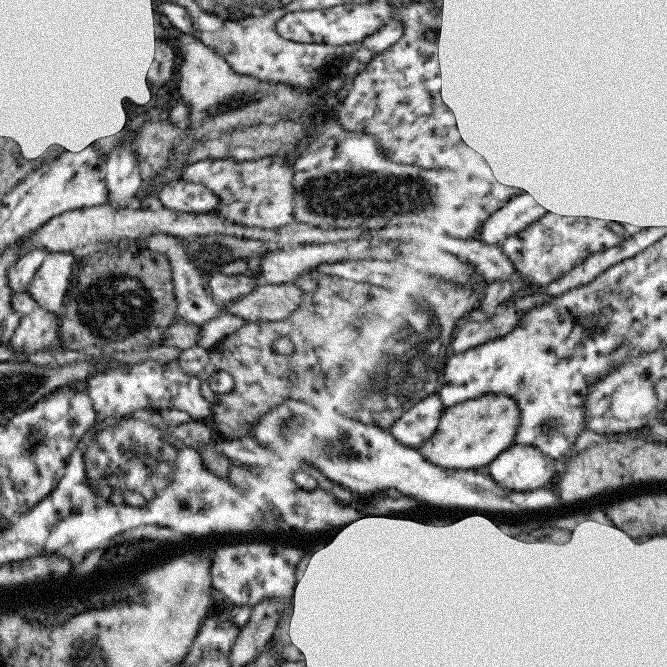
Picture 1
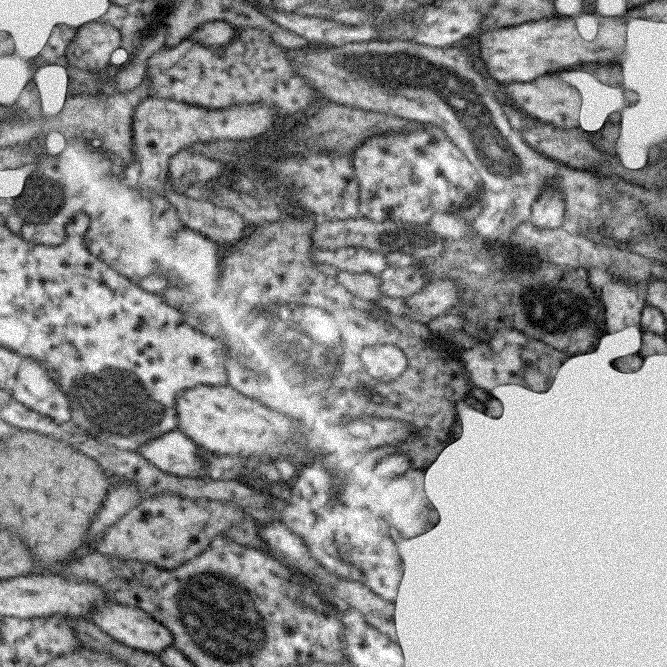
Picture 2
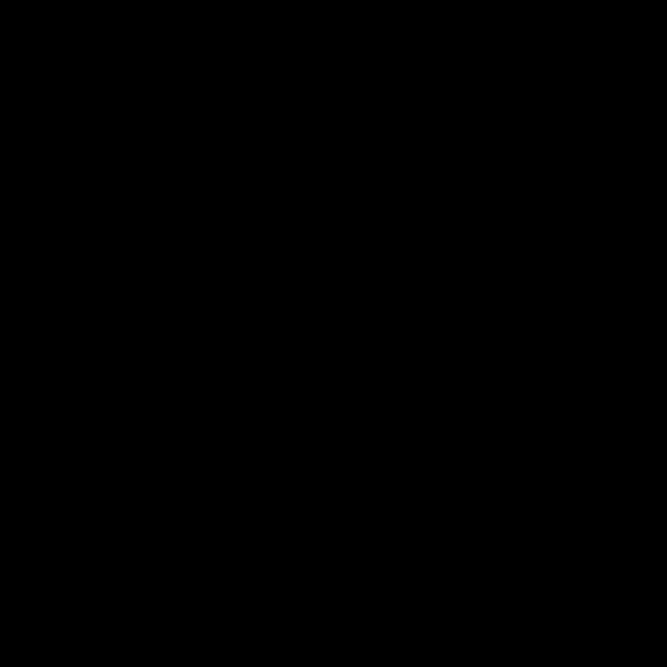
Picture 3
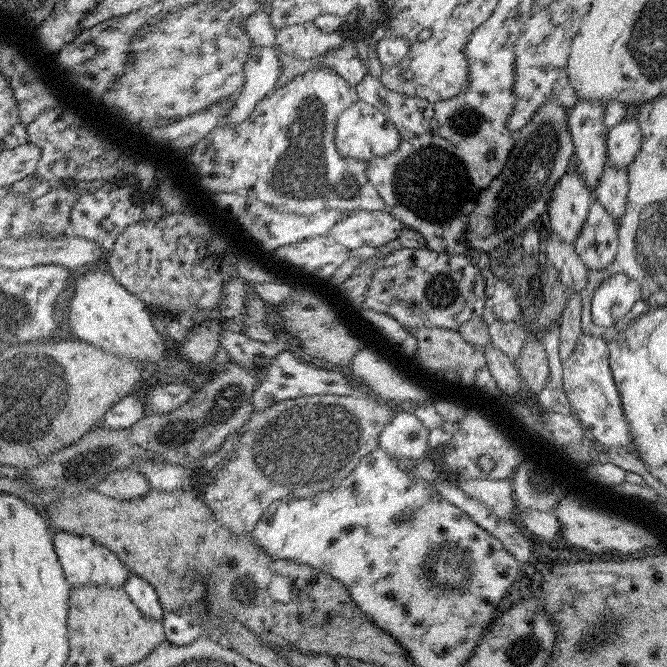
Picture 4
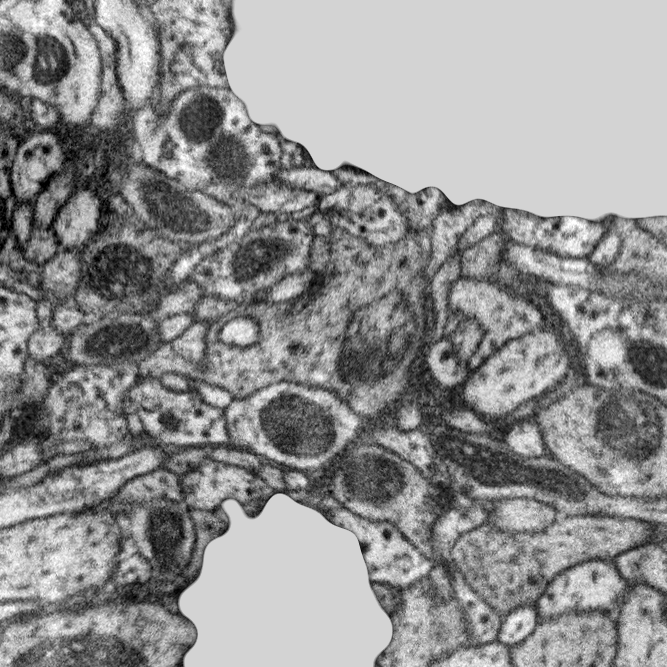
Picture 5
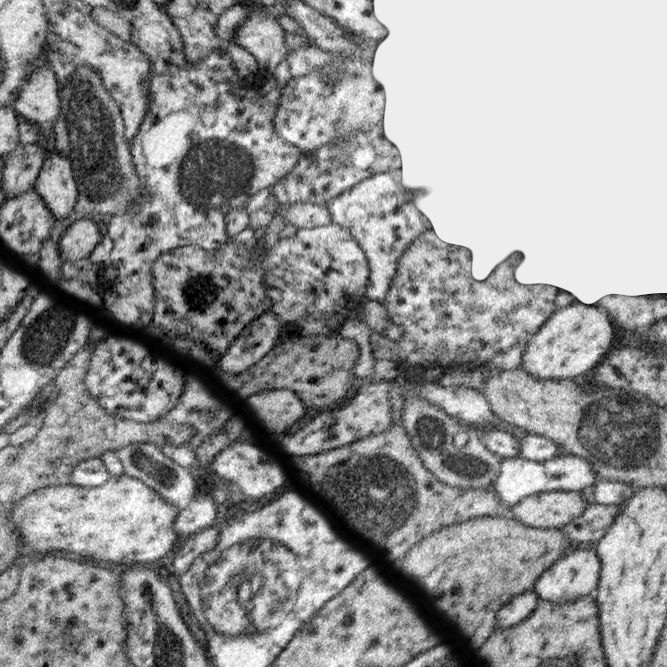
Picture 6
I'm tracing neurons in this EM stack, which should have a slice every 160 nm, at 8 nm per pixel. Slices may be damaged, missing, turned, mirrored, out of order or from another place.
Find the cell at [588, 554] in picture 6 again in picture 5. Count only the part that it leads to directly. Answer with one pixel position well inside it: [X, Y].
[592, 585]

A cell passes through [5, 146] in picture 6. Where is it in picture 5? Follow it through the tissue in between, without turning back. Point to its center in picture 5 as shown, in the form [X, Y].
[38, 156]

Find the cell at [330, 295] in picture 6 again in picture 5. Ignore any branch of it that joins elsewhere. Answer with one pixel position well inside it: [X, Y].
[366, 212]

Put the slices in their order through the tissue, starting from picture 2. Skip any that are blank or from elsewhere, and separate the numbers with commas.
2, 1, 5, 4, 6

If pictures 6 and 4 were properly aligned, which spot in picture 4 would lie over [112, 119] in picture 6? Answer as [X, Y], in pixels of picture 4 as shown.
[525, 116]

